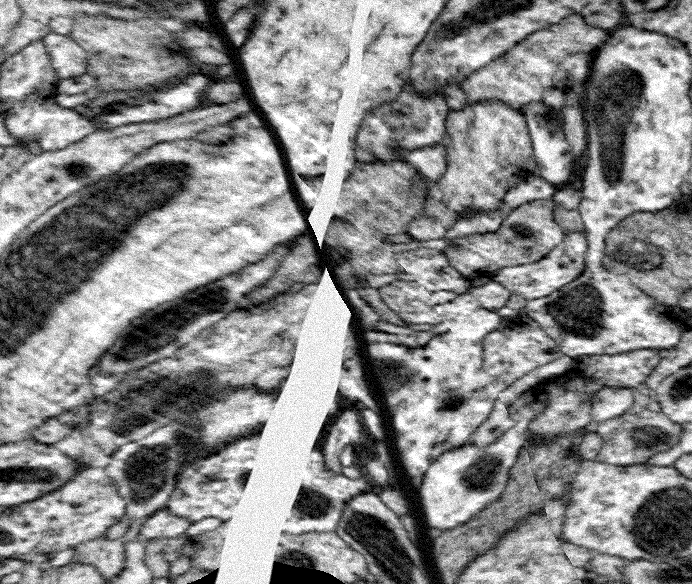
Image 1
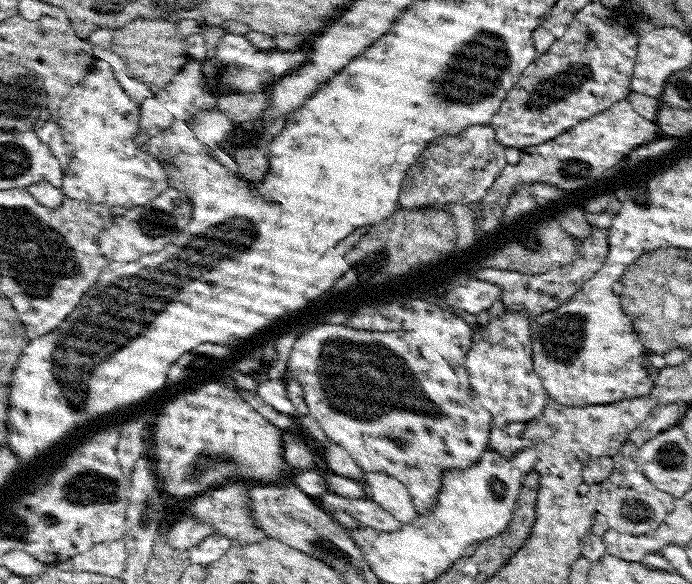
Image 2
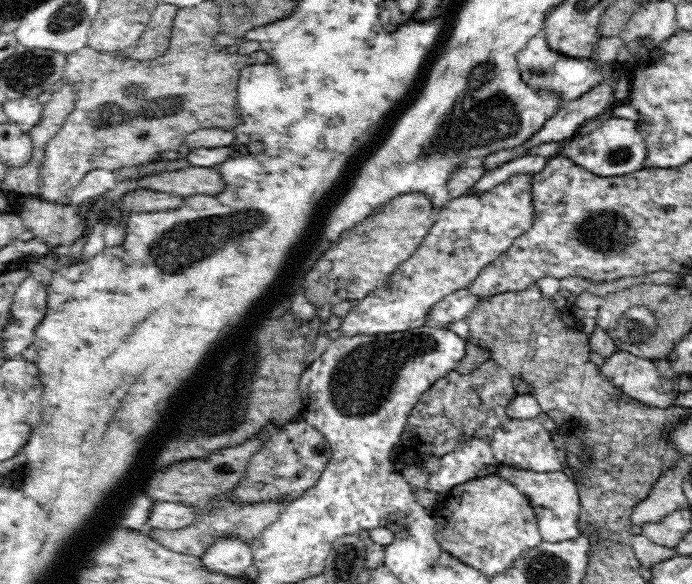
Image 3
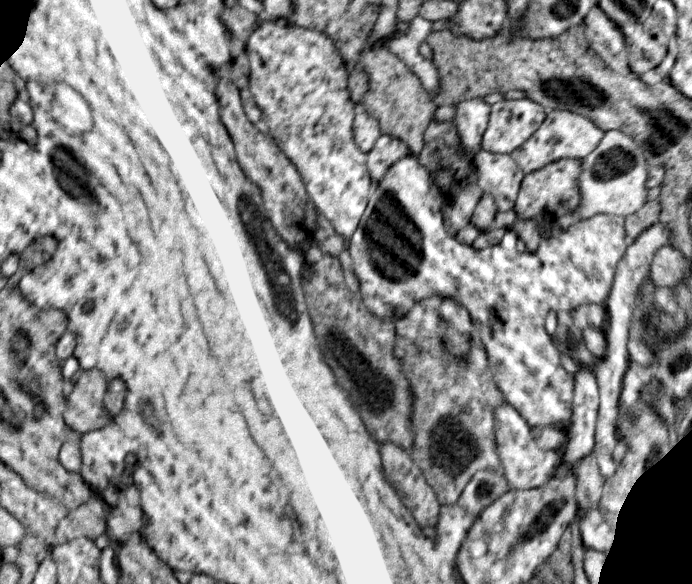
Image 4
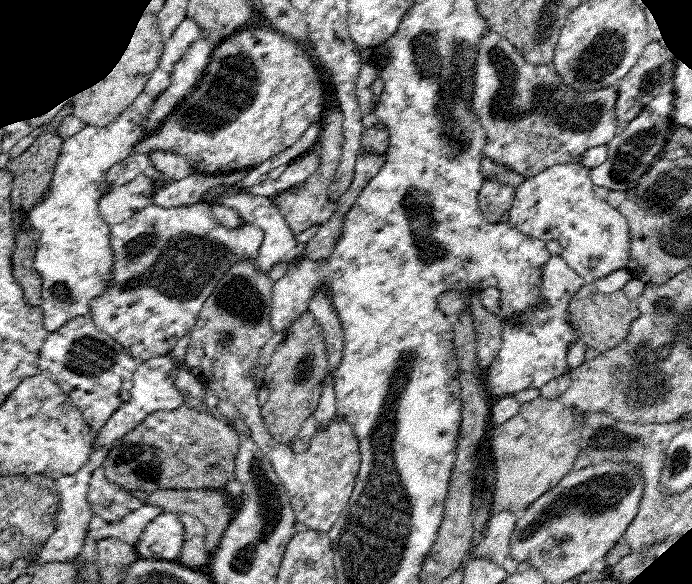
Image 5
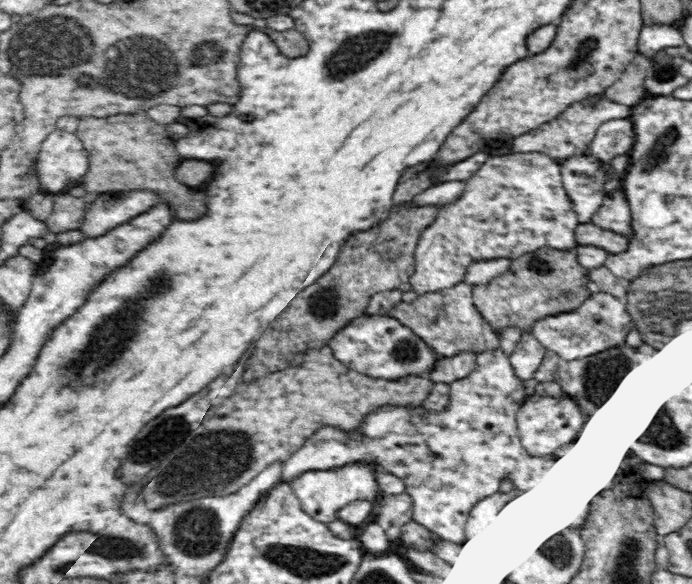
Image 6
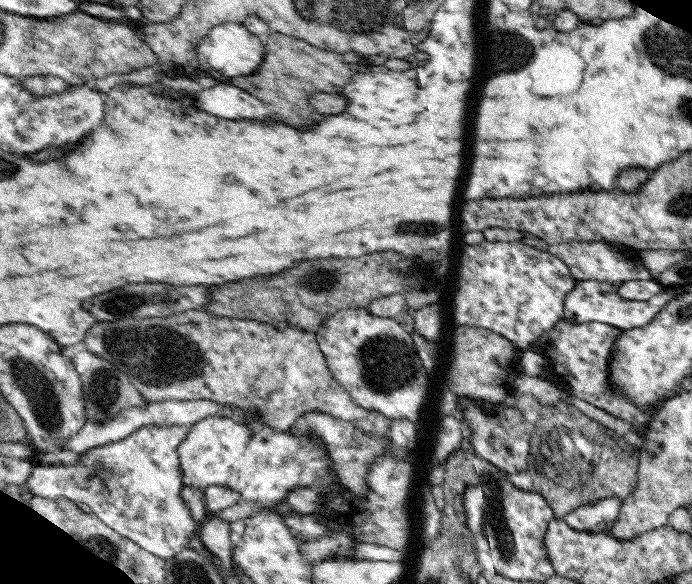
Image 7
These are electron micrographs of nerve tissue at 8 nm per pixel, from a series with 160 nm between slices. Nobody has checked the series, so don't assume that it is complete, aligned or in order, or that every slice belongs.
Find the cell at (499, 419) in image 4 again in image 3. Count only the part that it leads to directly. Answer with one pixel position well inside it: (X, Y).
(231, 556)

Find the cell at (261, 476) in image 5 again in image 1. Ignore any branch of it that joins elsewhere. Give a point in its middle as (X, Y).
(528, 68)

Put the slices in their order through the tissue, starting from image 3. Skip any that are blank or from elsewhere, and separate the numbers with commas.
3, 4, 7, 6, 1, 2, 5

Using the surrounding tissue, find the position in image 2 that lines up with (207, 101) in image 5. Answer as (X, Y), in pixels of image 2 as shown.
(235, 479)

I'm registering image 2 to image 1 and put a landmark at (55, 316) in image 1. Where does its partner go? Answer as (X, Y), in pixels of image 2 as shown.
(121, 346)

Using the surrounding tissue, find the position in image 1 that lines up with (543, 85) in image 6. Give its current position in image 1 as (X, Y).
(501, 14)

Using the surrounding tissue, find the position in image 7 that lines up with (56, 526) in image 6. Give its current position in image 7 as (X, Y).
(10, 309)

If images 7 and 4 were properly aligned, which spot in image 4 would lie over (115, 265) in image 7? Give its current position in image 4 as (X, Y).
(371, 503)

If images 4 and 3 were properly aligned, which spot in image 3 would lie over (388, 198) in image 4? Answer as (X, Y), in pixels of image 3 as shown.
(409, 352)

